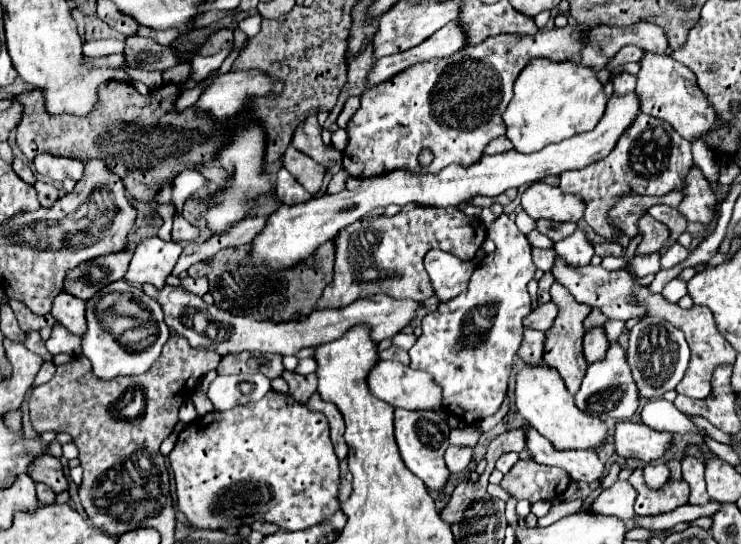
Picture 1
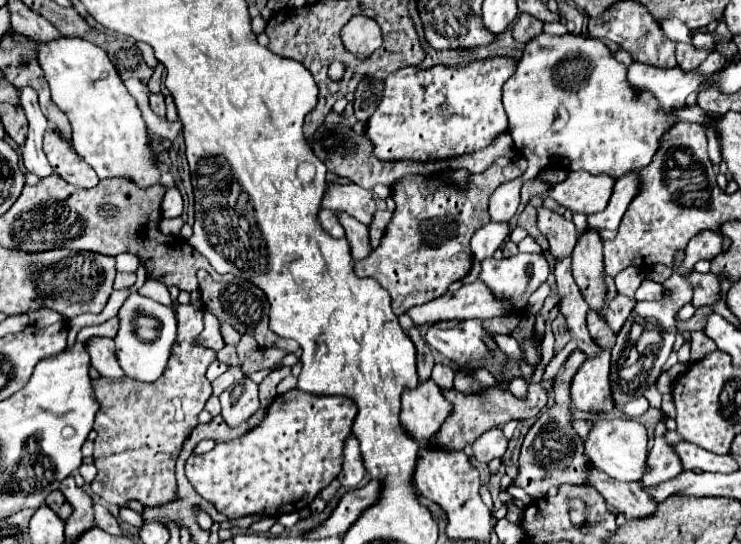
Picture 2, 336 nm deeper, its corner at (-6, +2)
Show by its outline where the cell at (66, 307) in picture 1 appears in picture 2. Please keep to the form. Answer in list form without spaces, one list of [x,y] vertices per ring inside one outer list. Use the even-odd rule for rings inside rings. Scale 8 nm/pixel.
[[[90,337],[86,341],[86,351],[90,353],[90,359],[92,359],[92,365],[94,369],[102,375],[102,377],[110,377],[110,379],[116,379],[116,377],[122,377],[122,369],[116,361],[116,355],[114,355],[114,341],[110,337]]]

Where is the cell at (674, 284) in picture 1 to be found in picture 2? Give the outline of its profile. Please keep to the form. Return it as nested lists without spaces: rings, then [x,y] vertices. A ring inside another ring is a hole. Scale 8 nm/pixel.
[[[644,279],[636,291],[636,301],[660,301],[664,295],[666,295],[666,289],[662,283]]]

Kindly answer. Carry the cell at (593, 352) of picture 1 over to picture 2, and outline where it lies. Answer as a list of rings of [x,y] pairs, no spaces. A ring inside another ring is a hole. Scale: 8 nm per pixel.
[[[618,295],[616,299],[612,299],[606,305],[604,319],[610,325],[610,329],[614,329],[614,333],[618,333],[618,329],[622,329],[624,321],[628,319],[628,315],[630,315],[630,311],[632,311],[634,305],[636,305],[636,301],[630,299],[630,297],[626,297],[626,295]]]

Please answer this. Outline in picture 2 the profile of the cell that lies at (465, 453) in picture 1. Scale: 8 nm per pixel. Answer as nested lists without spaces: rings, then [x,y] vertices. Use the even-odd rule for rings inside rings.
[[[488,429],[486,433],[482,433],[482,437],[478,437],[478,441],[474,441],[472,451],[474,451],[474,459],[480,463],[488,463],[490,459],[502,457],[504,451],[508,447],[506,437],[502,435],[502,429]]]

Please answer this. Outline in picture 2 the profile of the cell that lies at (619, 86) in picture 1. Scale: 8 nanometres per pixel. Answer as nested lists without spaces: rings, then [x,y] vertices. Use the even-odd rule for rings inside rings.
[[[618,1],[612,5],[600,19],[590,19],[590,33],[592,37],[602,37],[614,41],[618,47],[628,51],[634,61],[654,65],[654,67],[676,67],[674,59],[674,41],[670,41],[662,27],[652,19],[648,9],[636,1]]]

